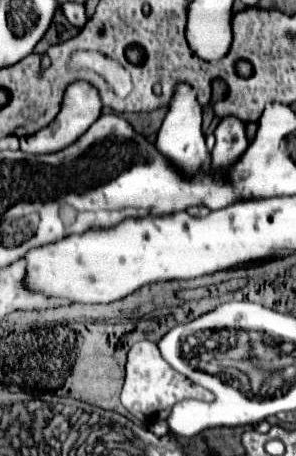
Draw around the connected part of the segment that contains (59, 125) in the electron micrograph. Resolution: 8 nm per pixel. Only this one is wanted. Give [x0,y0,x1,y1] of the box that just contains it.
[21,81,103,155]

